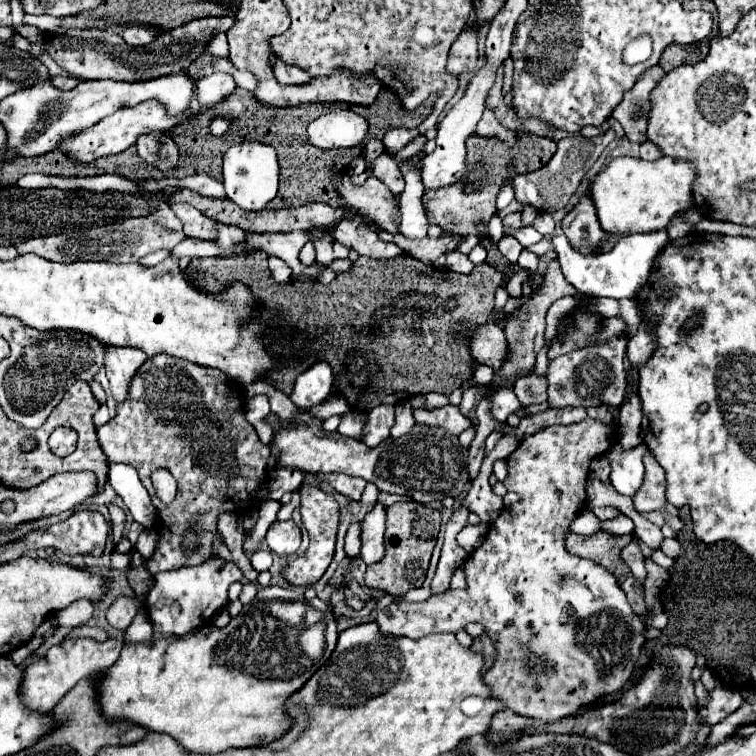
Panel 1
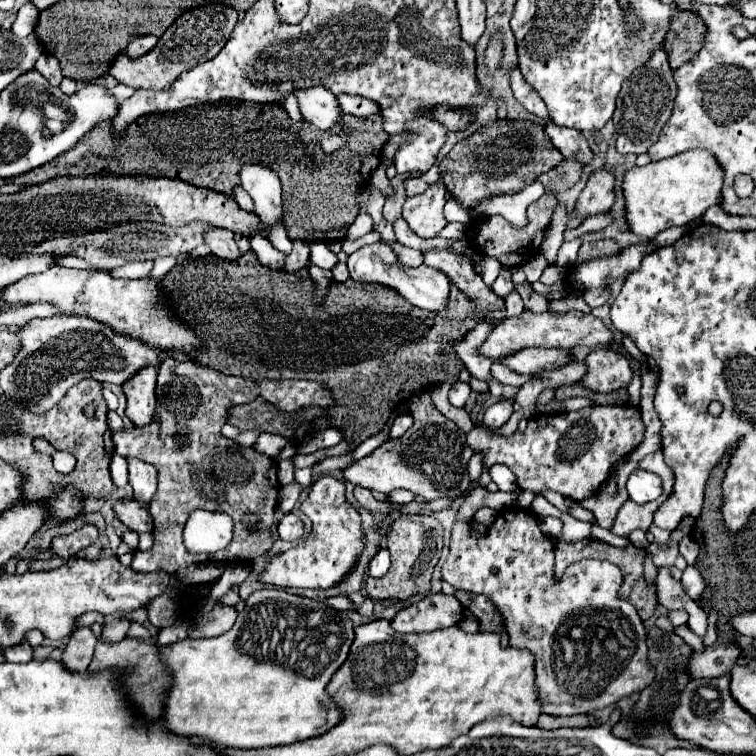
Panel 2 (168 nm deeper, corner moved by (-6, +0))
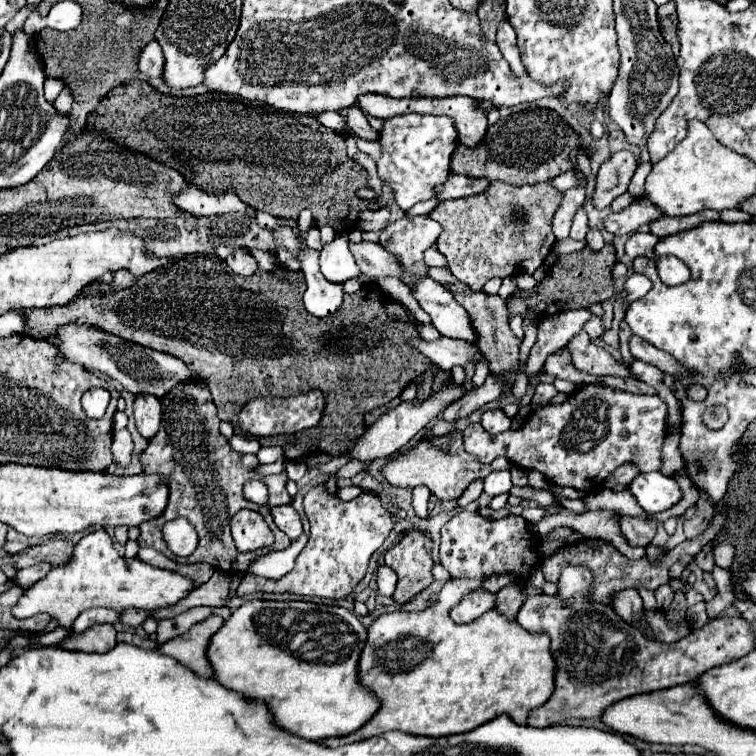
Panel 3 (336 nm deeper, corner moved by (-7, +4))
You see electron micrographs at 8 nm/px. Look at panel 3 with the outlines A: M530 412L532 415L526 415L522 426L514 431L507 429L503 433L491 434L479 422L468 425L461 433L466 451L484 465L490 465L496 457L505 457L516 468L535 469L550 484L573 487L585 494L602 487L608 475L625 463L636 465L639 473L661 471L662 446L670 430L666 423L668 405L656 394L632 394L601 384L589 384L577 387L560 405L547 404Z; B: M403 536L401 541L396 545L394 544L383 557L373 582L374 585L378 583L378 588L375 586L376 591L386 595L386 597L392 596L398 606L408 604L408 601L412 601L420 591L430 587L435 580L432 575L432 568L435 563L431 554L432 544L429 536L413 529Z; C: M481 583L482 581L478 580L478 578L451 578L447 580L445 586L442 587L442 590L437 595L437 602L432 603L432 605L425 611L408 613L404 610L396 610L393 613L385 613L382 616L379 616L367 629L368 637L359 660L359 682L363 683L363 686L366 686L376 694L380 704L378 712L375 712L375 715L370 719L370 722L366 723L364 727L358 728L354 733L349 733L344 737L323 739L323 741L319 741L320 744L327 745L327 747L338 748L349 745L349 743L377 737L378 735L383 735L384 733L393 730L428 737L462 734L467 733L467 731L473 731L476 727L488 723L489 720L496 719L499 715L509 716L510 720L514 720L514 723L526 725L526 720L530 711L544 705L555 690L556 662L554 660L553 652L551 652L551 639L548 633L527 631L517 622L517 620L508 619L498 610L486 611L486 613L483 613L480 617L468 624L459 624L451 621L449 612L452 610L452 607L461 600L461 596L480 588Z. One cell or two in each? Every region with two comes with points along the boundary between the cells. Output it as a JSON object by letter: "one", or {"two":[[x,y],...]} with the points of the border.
{"A":"one","B":{"two":[[382,563],[388,566],[396,575],[395,589],[391,595]]},"C":"one"}

